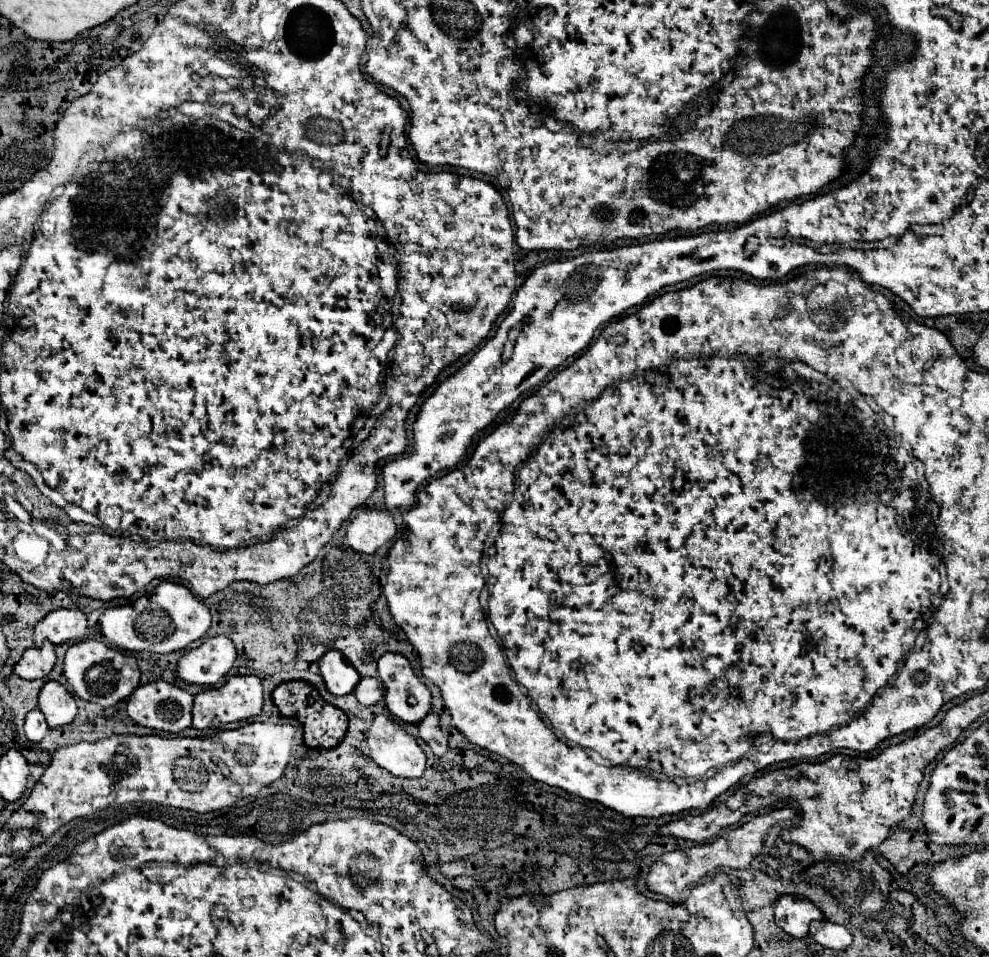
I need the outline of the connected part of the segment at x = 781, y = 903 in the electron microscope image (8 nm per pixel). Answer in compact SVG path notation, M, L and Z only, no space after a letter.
M782 895L774 903L776 925L792 937L806 937L808 925L814 919L824 919L820 909L816 909L806 897L800 895Z

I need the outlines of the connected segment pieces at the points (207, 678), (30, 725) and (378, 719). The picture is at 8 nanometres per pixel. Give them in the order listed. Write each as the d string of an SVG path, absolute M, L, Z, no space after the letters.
M216 635L182 655L178 661L178 677L186 683L216 685L234 667L234 661L234 643L224 635Z
M34 709L32 713L28 713L26 721L24 721L24 731L26 731L26 737L32 741L32 743L38 743L42 741L42 737L48 733L48 723L44 721L44 715Z
M376 715L366 735L370 757L396 777L422 777L426 755L416 739L386 715Z

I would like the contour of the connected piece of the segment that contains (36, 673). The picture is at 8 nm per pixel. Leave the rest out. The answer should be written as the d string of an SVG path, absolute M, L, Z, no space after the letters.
M44 643L42 647L26 649L22 659L16 663L14 671L22 679L46 679L56 663L56 653L52 643Z

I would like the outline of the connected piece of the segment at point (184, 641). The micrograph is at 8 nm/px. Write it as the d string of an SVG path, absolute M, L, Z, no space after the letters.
M164 581L158 585L156 595L144 595L124 607L104 609L100 615L100 631L112 645L126 651L172 653L200 639L208 631L210 619L208 607L198 601L184 585Z

